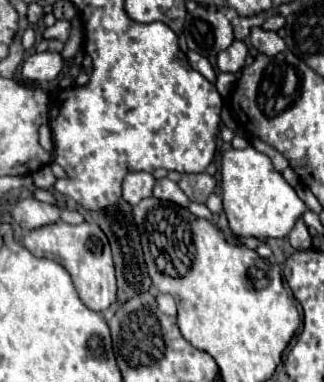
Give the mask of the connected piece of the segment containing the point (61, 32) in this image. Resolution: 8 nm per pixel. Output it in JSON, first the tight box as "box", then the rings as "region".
{"box":[42,20,70,42],"region":[[[58,20],[54,26],[46,28],[42,36],[44,38],[56,38],[60,42],[66,42],[68,36],[70,36],[70,22],[68,20]]]}

